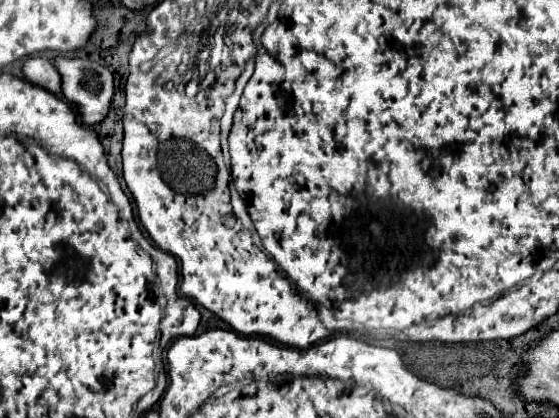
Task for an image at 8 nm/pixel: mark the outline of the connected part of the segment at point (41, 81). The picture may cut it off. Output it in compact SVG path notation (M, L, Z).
M47 57L27 59L23 65L23 75L27 81L33 81L33 85L49 89L49 93L61 93L61 77Z

